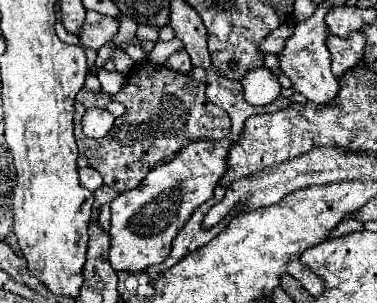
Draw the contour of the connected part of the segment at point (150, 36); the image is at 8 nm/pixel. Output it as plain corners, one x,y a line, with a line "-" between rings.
138,25
136,39
140,39
140,41
158,41
158,29
150,29
150,25

